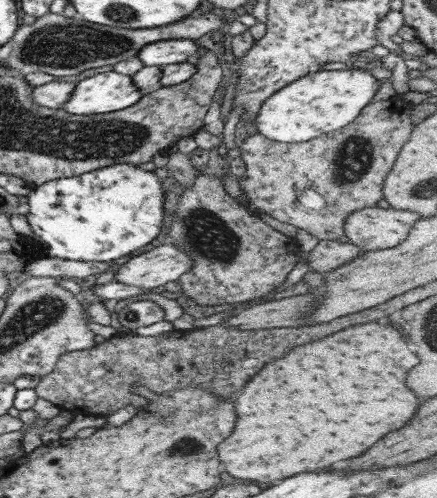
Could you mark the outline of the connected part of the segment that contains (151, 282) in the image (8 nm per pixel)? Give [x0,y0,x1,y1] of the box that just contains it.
[113,244,193,289]

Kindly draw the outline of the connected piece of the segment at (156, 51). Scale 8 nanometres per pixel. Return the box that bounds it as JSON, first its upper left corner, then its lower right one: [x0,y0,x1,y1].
[135,39,197,66]

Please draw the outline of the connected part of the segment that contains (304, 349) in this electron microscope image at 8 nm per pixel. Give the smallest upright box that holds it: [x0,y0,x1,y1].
[217,324,419,482]

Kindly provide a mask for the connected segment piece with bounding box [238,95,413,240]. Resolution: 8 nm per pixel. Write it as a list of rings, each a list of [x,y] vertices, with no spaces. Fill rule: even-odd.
[[[394,95],[387,100],[369,103],[361,110],[359,116],[357,116],[355,120],[352,120],[351,123],[346,124],[344,128],[303,143],[277,143],[276,141],[265,139],[259,133],[255,136],[245,138],[238,147],[238,150],[241,152],[240,159],[245,166],[245,174],[243,174],[243,177],[238,177],[239,186],[243,189],[243,194],[247,196],[250,203],[253,204],[260,213],[269,214],[269,216],[272,216],[275,220],[279,220],[279,222],[286,222],[287,224],[291,224],[291,226],[301,228],[305,230],[307,234],[318,238],[318,240],[336,240],[337,238],[341,238],[341,236],[344,235],[344,220],[349,213],[365,207],[375,207],[375,202],[383,198],[381,184],[383,184],[387,172],[391,170],[399,148],[405,144],[405,140],[409,138],[409,132],[411,132],[411,128],[413,128],[413,124],[411,124],[411,119],[409,118],[410,107],[411,104],[402,100],[398,95]]]

